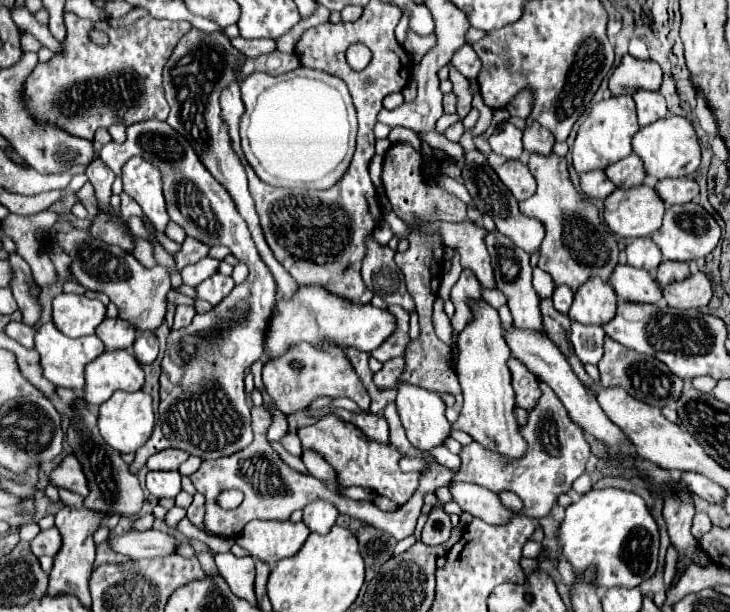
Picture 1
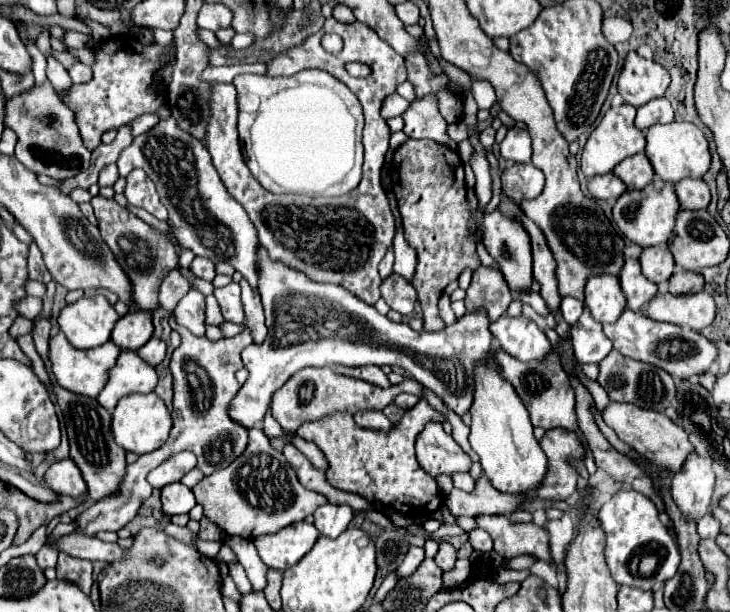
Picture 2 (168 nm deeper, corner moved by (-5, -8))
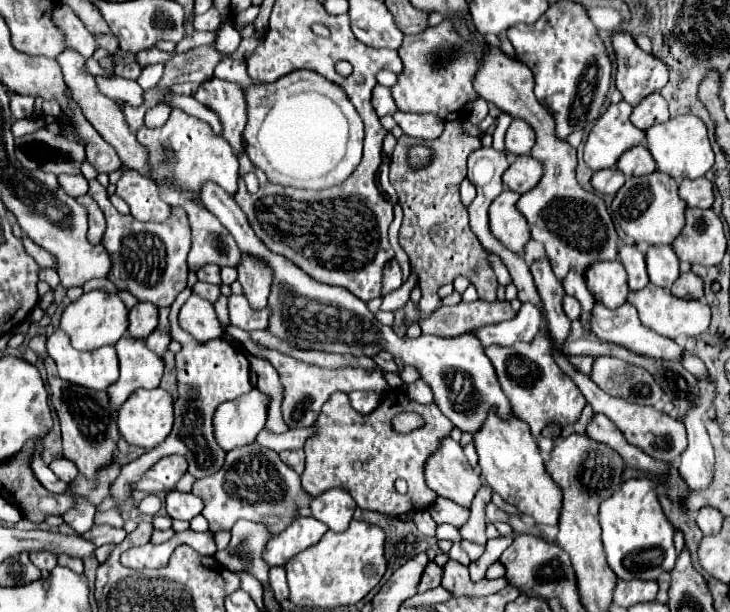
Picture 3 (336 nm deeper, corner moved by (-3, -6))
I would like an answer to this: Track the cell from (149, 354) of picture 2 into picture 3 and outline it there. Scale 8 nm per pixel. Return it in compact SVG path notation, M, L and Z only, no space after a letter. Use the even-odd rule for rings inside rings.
M155 330L145 338L145 344L149 346L149 350L153 350L157 356L163 356L167 352L169 342L171 342L169 332L161 332L161 330Z

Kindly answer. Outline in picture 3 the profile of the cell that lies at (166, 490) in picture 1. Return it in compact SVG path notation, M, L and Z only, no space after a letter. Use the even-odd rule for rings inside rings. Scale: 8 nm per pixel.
M171 490L165 498L165 508L167 508L167 514L171 518L177 518L177 520L191 520L193 516L201 514L203 510L203 502L201 498L197 498L195 494L191 492L179 492L179 490Z

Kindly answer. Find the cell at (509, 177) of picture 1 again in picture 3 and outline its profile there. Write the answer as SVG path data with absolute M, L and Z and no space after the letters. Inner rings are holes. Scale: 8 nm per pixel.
M517 156L517 160L503 172L503 184L517 194L529 192L543 176L543 166L531 156Z

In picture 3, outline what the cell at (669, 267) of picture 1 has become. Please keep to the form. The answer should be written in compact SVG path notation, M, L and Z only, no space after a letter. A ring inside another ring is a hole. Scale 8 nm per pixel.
M685 272L671 286L671 294L677 296L677 298L687 298L687 300L693 298L693 300L697 300L697 298L703 296L703 282L701 282L701 278L697 278L697 274Z

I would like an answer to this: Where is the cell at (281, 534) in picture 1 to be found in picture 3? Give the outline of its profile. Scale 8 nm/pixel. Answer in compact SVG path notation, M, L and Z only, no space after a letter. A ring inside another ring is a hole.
M299 516L291 526L287 526L281 534L273 536L265 544L263 558L269 566L285 566L285 562L291 560L295 554L317 544L327 530L329 528L319 520Z

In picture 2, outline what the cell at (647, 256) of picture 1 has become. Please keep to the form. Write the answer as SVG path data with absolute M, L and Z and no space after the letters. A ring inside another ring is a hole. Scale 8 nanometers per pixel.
M667 246L645 248L639 262L641 262L643 274L655 284L661 284L661 282L669 280L673 270L675 270L675 262L673 262L673 256L671 256Z

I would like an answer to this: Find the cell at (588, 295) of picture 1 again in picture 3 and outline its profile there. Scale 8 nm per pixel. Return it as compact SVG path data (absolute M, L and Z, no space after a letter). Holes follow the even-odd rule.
M619 260L615 262L595 262L587 268L585 272L585 280L587 280L587 288L593 294L593 298L597 302L603 302L605 308L617 308L621 304L627 302L629 296L629 288L627 288L627 272L623 268L623 264Z

